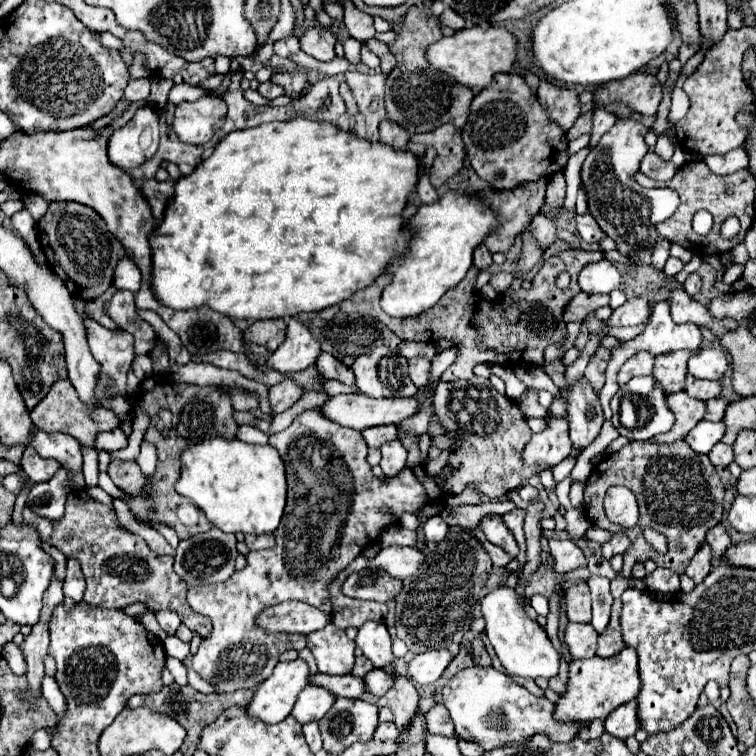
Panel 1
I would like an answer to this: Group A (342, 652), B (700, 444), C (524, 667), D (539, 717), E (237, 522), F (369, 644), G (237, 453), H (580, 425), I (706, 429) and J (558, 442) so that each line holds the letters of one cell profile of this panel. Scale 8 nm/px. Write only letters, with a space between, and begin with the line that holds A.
A
B I
C
D
E G
F
H
J

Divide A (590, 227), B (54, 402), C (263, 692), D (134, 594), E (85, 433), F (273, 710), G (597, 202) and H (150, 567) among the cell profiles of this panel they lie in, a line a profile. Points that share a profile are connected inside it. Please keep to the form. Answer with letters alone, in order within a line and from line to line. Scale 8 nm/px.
A
B E
C F
D H
G

